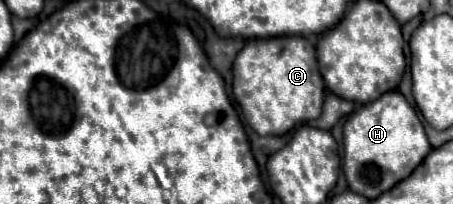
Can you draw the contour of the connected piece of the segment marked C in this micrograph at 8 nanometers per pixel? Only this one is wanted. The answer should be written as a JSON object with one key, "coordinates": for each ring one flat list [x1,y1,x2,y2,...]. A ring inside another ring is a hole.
{"coordinates":[[304,36,248,40,234,60,232,92,248,124,262,136,284,136,294,126,320,116,326,88,318,72,316,50]]}

